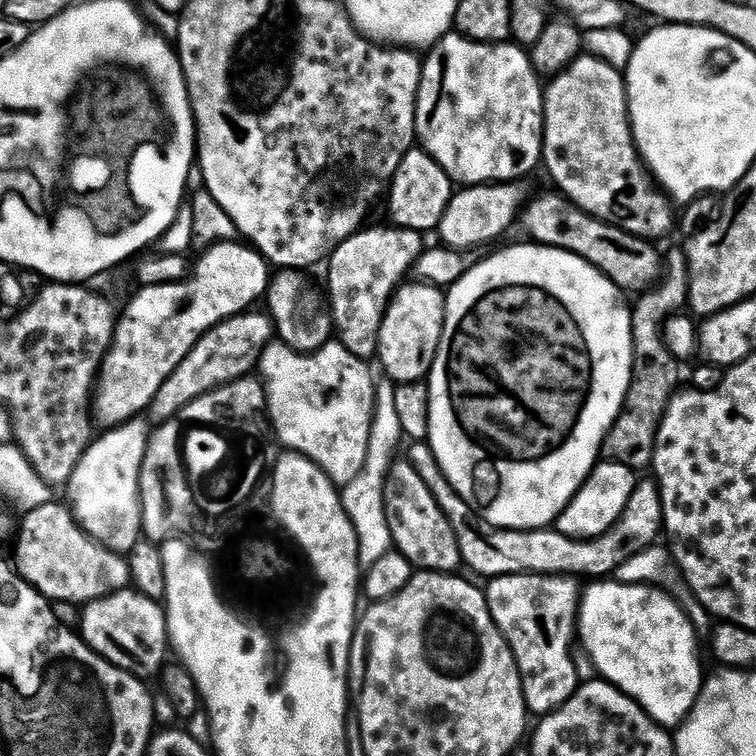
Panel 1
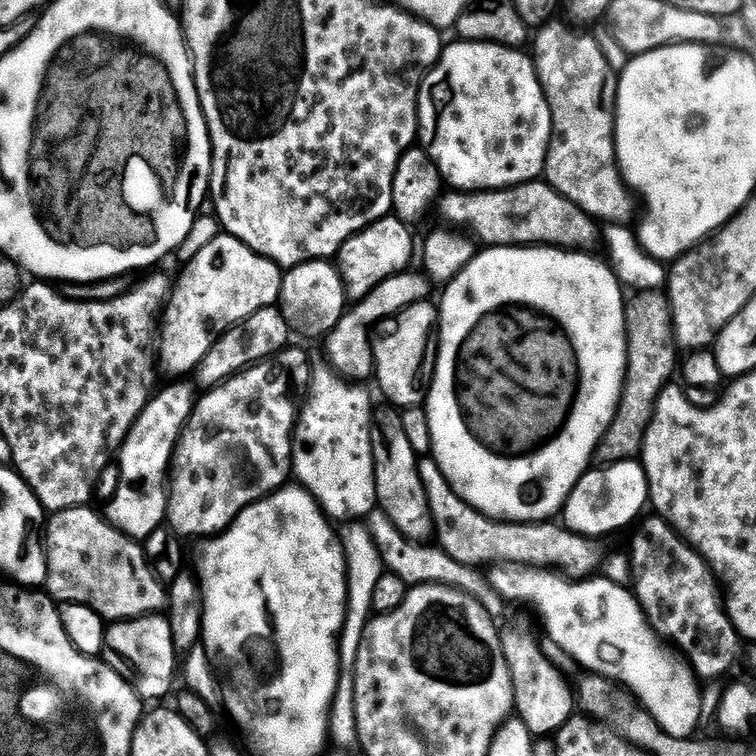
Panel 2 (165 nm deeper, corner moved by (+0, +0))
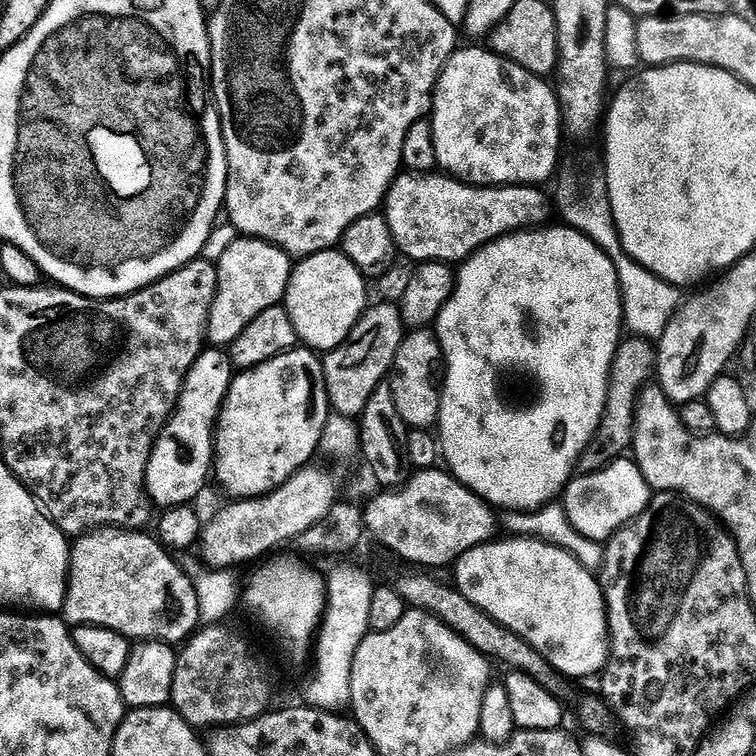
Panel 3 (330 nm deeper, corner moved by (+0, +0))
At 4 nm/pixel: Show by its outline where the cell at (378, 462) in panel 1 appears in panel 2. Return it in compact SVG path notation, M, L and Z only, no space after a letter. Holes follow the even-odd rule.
M352 522L342 532L342 547L344 549L344 567L348 574L348 611L344 613L344 626L338 637L340 649L340 677L336 693L332 699L332 707L328 713L328 731L333 741L340 744L357 743L356 739L356 711L354 710L354 674L356 673L356 659L360 643L364 637L364 630L370 623L373 615L372 603L374 602L374 586L378 578L385 572L384 563L378 554L368 534L368 529L363 523Z

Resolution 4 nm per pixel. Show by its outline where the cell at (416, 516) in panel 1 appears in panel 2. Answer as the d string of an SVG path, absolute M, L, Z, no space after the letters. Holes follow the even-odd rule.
M377 407L372 413L372 449L374 450L374 482L379 511L388 515L390 522L407 538L417 542L427 541L430 536L428 495L420 477L420 460L414 446L402 430L402 415L395 407Z

